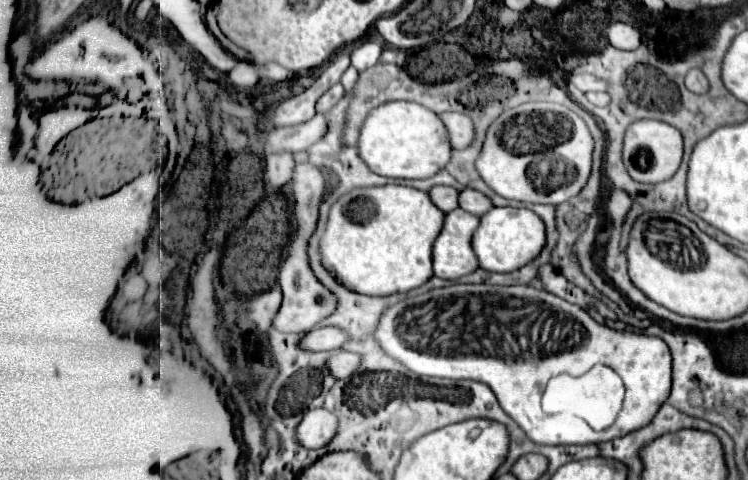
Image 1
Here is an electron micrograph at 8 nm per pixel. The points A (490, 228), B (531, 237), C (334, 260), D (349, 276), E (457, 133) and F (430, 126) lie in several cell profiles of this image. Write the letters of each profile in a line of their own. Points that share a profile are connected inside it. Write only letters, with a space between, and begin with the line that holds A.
A B
C D
E
F

